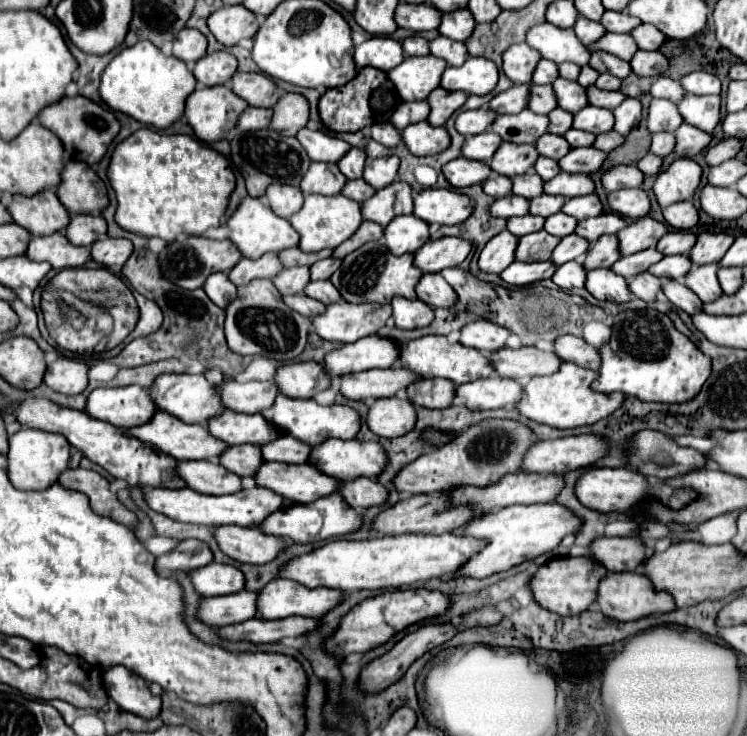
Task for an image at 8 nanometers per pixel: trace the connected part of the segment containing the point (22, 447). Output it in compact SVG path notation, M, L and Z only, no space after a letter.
M21 429L9 439L9 479L13 487L21 491L43 491L45 487L51 487L57 483L57 475L67 469L69 463L69 443L63 435L47 433L41 429Z

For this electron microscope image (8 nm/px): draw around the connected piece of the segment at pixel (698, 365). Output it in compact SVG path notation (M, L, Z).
M653 307L619 313L615 317L613 335L599 353L603 363L593 389L601 393L623 391L641 401L685 403L699 395L703 383L711 375L711 359L679 333L667 315Z

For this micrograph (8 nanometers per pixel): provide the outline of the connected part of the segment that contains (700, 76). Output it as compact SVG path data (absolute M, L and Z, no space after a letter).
M695 71L689 73L681 79L681 85L687 93L693 95L719 95L721 93L721 81L705 71Z

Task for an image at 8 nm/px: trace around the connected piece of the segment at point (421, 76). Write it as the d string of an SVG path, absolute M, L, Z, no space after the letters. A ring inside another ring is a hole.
M407 57L401 65L391 69L387 77L397 87L403 101L425 101L433 89L439 87L447 63L439 57Z

